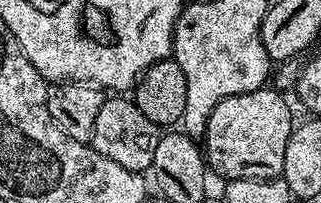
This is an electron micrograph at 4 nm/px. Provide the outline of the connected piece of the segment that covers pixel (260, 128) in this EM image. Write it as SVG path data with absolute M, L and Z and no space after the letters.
M272 87L222 99L208 120L202 138L204 160L220 179L270 179L284 172L286 143L294 128L292 109L283 92Z

